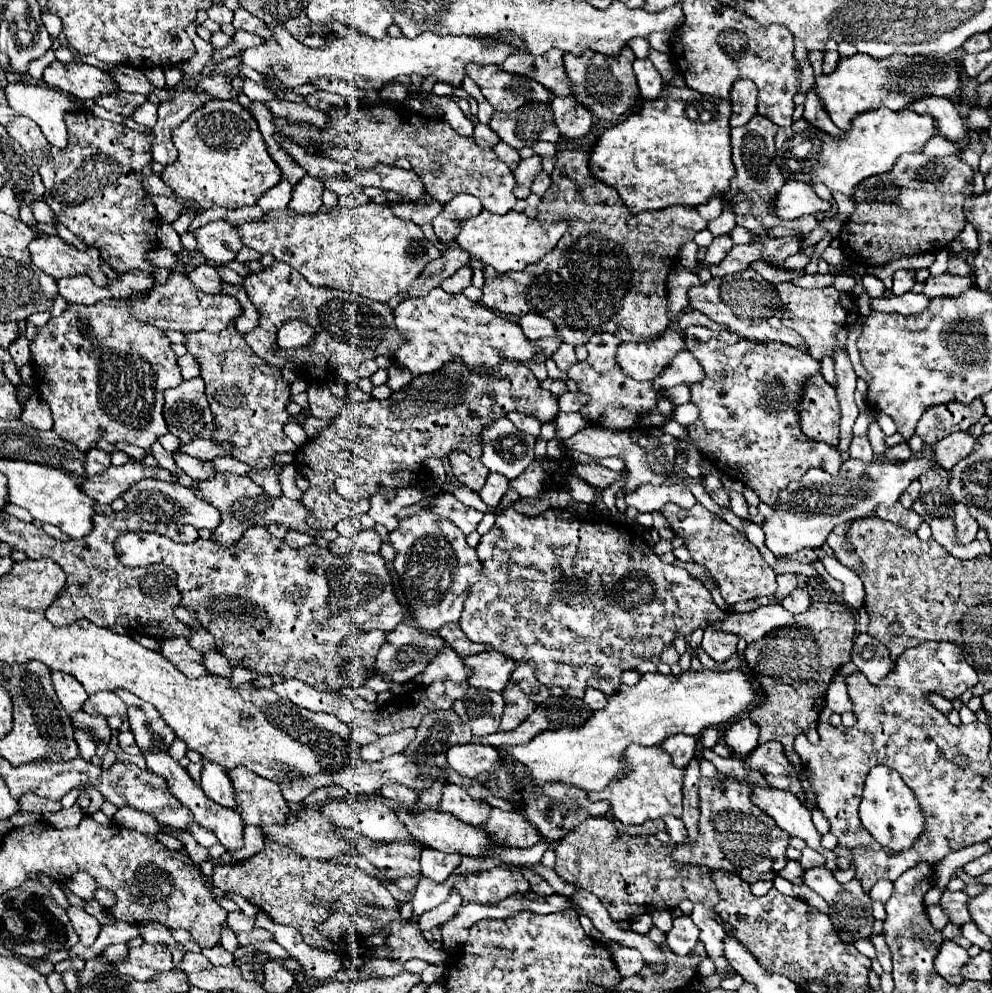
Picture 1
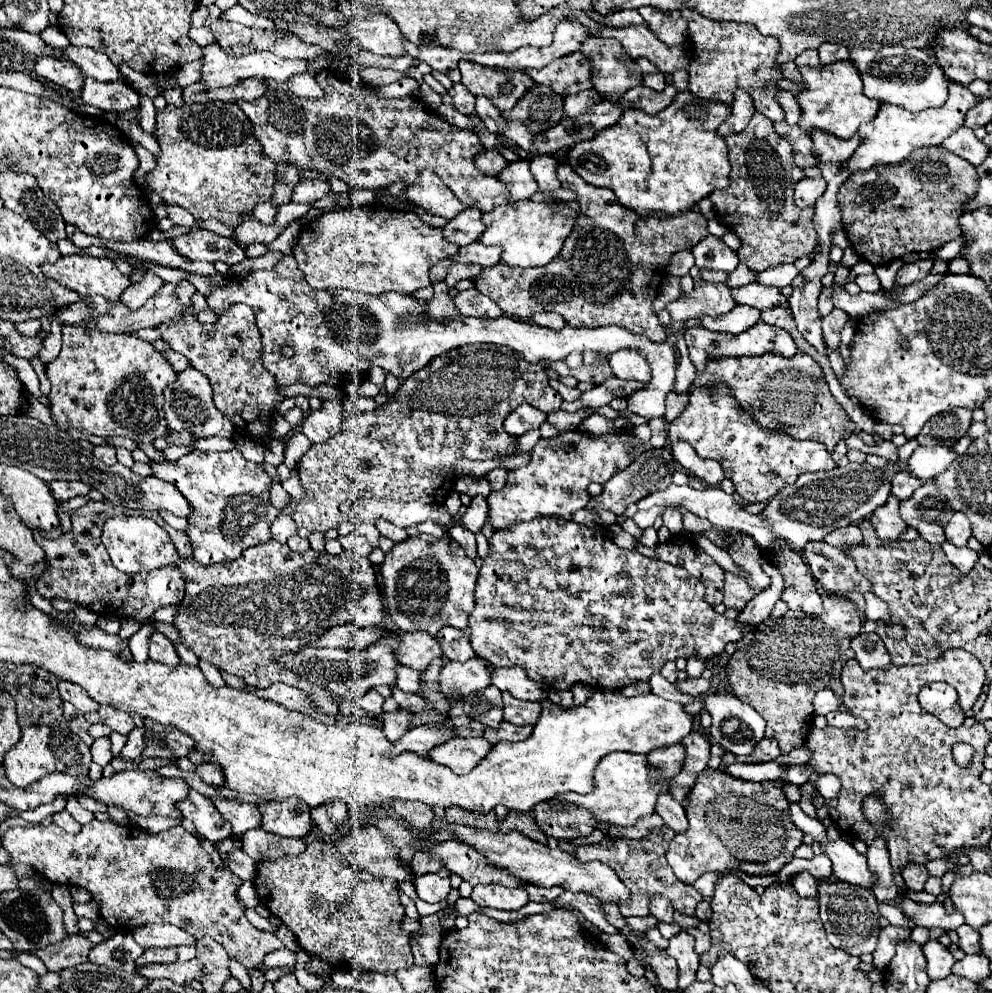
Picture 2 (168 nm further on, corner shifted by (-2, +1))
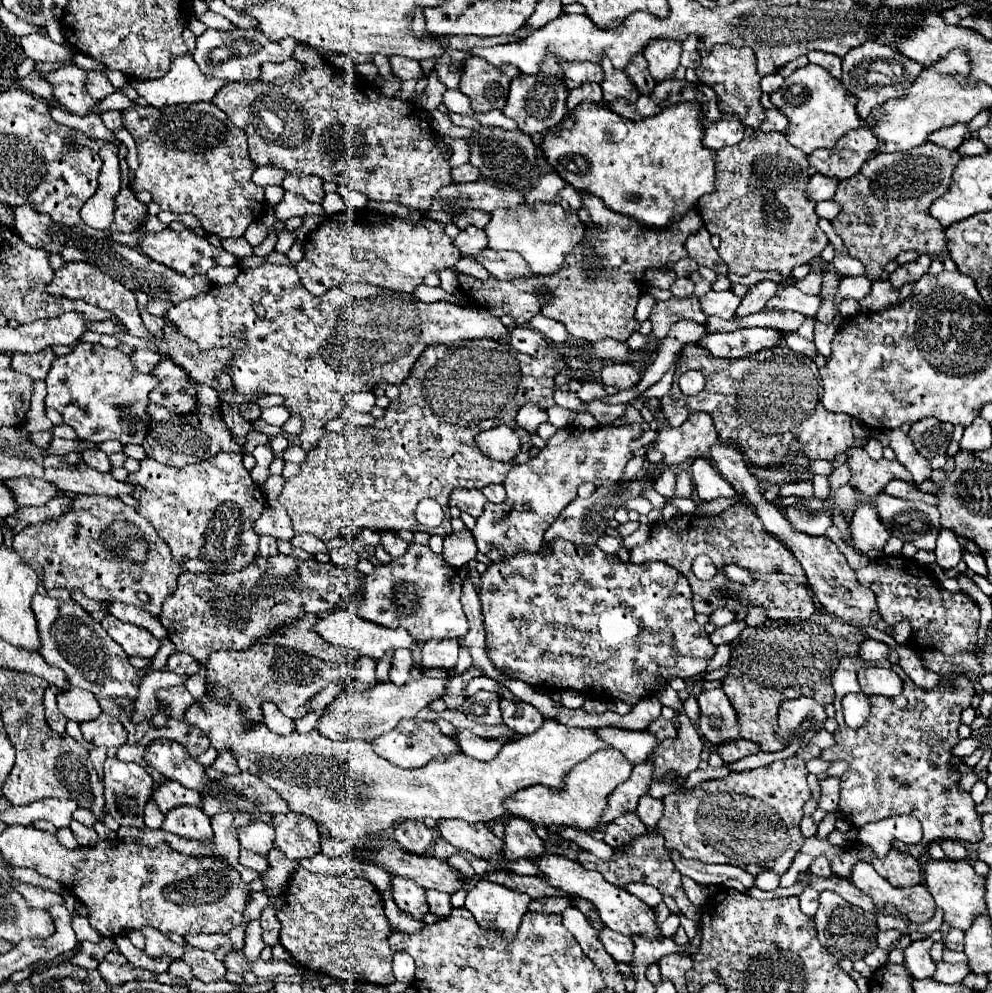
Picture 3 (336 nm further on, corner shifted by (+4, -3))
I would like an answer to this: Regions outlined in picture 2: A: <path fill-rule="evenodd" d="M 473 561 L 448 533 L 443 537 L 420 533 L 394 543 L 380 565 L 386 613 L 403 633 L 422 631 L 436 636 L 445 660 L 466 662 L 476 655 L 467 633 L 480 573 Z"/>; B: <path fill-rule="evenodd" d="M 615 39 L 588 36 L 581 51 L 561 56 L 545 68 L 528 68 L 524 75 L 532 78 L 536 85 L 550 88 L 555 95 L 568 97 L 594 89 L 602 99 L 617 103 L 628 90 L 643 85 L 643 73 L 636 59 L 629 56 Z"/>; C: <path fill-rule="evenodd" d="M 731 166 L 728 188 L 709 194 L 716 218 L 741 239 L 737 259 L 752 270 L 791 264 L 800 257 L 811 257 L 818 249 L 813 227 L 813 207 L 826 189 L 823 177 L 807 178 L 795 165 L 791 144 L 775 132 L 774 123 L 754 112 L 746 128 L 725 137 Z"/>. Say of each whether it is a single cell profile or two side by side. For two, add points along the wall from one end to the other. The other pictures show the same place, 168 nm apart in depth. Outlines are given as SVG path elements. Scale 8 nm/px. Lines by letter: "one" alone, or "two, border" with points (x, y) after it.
A: two, border (466, 631), (451, 625), (445, 625), (436, 635)
B: two, border (580, 51), (591, 68), (589, 78), (592, 88)
C: two, border (804, 177), (793, 186), (793, 202), (797, 207), (812, 208)

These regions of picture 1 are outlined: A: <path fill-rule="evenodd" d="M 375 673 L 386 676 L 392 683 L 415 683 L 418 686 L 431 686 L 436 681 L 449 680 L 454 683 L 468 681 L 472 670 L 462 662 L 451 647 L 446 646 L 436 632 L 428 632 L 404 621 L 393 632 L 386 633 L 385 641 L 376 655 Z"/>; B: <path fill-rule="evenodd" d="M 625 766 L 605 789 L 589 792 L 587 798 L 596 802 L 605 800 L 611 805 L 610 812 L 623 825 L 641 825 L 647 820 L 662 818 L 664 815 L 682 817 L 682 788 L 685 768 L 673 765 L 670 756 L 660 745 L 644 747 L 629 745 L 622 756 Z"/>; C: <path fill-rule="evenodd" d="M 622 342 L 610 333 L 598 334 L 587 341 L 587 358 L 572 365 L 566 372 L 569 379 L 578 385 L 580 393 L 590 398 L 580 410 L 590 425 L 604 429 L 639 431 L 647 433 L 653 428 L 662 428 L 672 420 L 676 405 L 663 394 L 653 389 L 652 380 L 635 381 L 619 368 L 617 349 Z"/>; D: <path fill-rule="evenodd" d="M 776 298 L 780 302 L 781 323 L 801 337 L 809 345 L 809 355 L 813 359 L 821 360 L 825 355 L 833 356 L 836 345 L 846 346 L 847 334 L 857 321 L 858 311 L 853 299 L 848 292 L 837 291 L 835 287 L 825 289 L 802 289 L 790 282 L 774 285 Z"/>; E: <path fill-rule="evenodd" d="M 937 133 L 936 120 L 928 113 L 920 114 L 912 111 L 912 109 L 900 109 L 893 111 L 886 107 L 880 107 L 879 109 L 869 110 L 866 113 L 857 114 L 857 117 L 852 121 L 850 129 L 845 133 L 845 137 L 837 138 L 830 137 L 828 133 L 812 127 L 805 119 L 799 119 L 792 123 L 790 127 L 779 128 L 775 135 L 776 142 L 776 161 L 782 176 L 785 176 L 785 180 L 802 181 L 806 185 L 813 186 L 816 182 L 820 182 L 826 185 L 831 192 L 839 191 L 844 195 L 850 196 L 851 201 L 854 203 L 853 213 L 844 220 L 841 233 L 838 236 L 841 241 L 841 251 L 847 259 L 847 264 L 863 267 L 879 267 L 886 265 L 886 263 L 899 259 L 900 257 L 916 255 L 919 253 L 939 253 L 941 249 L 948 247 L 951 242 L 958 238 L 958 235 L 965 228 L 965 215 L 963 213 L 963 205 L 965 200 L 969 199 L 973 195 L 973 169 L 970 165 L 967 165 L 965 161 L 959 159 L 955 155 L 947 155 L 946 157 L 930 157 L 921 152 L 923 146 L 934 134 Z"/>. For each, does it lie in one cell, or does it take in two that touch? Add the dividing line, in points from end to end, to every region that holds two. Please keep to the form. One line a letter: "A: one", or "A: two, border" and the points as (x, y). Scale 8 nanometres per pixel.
A: two, border (445, 646), (413, 678), (413, 682)
B: one
C: one
D: one
E: two, border (920, 152), (905, 152), (886, 172), (877, 173), (864, 179), (852, 191), (851, 196)

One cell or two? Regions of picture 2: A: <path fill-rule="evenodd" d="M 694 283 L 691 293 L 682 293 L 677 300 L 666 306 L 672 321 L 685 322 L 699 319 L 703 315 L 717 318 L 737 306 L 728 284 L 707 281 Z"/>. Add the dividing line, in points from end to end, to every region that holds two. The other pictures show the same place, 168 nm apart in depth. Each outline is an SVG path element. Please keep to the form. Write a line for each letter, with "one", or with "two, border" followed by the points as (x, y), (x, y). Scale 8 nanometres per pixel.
A: one

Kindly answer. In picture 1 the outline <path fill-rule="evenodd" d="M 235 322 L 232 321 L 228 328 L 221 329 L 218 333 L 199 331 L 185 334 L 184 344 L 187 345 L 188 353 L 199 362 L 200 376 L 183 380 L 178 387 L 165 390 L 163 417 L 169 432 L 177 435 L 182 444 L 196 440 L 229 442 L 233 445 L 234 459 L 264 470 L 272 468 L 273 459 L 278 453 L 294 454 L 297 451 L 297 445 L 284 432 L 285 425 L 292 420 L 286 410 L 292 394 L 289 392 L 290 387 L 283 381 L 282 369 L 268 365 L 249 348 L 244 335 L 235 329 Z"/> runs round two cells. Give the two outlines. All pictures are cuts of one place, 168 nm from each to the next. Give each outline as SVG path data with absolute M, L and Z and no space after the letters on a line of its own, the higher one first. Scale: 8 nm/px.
M235 322L218 333L187 333L184 344L200 365L200 377L216 423L212 440L231 443L234 459L264 470L272 468L278 453L294 454L297 451L297 445L284 432L285 425L292 420L286 410L292 394L283 381L282 369L268 365L249 348L244 335L235 329Z
M200 376L183 380L178 387L164 392L163 417L169 432L177 435L182 444L196 440L212 440L216 430Z

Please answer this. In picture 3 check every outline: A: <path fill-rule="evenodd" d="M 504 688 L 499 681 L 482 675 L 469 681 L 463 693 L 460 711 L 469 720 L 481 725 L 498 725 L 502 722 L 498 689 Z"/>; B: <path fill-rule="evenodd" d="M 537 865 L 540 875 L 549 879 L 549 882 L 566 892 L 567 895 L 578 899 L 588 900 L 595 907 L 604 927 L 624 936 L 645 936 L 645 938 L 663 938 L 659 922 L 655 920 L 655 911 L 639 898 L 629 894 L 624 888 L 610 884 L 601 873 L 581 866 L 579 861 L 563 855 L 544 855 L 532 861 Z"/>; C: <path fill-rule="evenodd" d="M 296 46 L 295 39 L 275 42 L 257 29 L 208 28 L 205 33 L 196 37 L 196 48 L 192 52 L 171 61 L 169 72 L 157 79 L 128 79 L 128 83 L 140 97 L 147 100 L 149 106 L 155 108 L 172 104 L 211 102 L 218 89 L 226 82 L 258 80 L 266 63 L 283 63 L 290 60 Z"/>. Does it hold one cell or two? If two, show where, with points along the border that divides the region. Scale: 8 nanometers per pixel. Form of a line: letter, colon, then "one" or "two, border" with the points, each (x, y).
A: two, border (497, 693), (486, 689), (479, 689), (464, 699)
B: one
C: two, border (191, 52), (193, 61), (204, 75), (226, 81)

